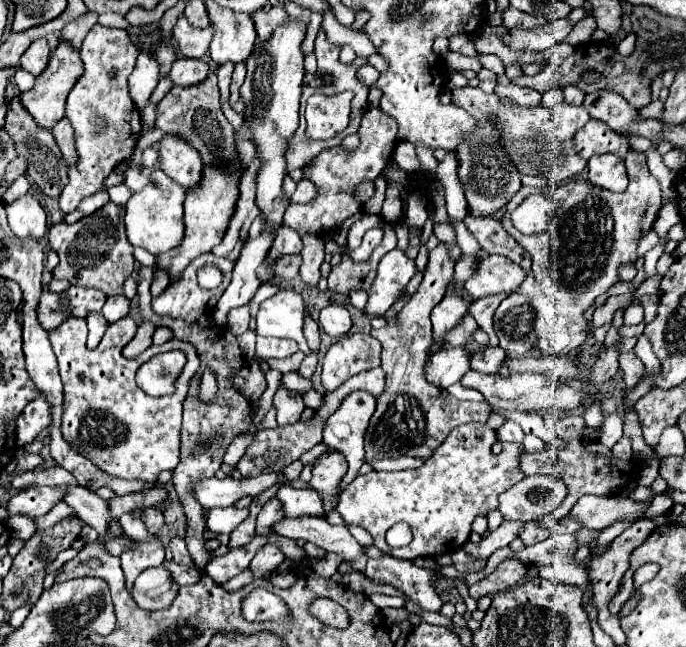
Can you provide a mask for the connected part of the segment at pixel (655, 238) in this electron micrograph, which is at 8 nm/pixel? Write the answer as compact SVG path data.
M650 230L639 242L637 248L638 257L643 257L649 250L654 248L660 242L660 237L655 231Z

